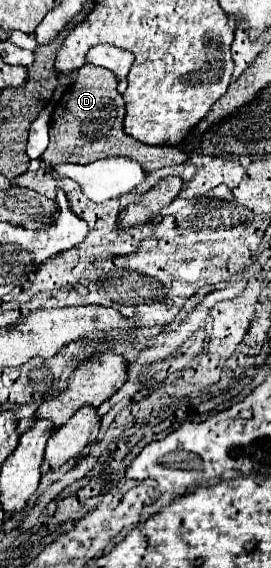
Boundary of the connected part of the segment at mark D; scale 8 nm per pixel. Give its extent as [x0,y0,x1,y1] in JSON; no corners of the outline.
[42,64,188,172]

